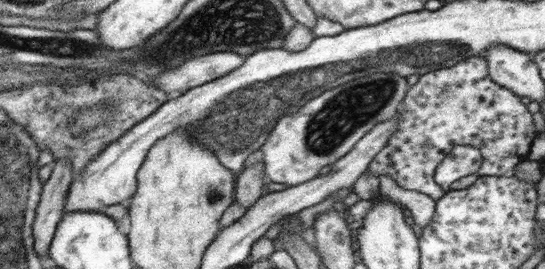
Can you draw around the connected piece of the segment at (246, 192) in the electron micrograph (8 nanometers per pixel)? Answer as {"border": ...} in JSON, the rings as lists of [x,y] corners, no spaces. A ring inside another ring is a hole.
{"border":[[[264,162],[256,163],[244,168],[238,175],[236,185],[237,203],[244,207],[252,206],[265,194],[263,189],[265,182]]]}

